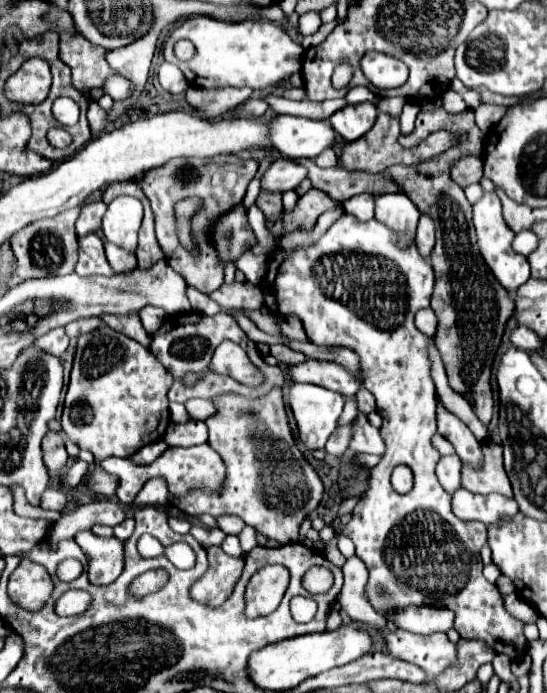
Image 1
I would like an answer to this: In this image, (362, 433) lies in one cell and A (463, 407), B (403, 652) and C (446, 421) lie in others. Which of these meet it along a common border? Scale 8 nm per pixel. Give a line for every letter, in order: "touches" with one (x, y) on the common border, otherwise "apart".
A: apart
B: apart
C: apart

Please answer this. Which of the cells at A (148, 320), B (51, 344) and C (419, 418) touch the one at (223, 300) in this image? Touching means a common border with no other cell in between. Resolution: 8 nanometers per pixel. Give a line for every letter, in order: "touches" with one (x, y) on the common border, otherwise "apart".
A: apart
B: apart
C: touches (262, 293)

